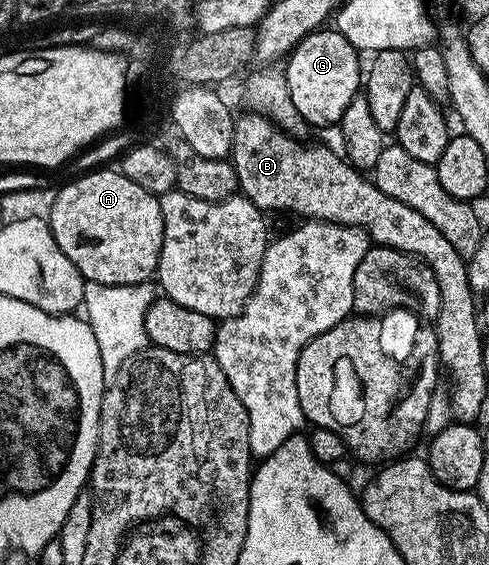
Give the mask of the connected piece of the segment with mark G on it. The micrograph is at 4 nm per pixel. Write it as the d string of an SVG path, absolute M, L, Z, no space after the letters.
M319 29L302 38L284 63L292 105L314 129L341 124L348 101L359 94L364 83L364 63L358 60L358 50L336 29L326 30Z

